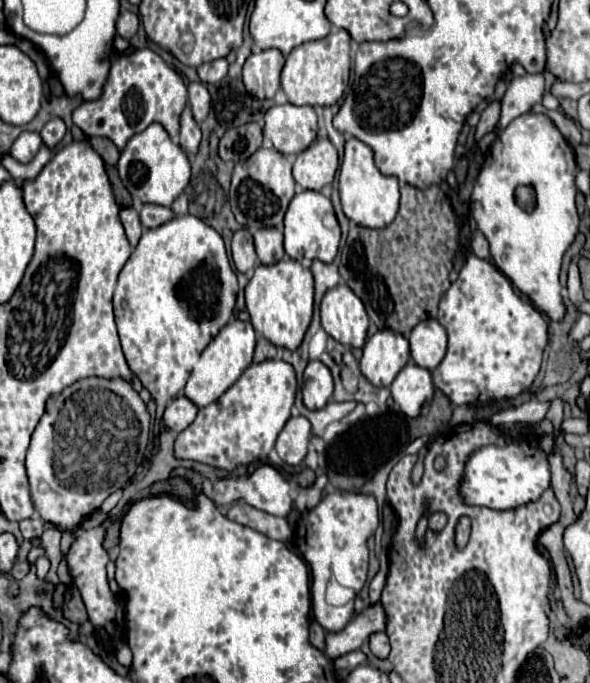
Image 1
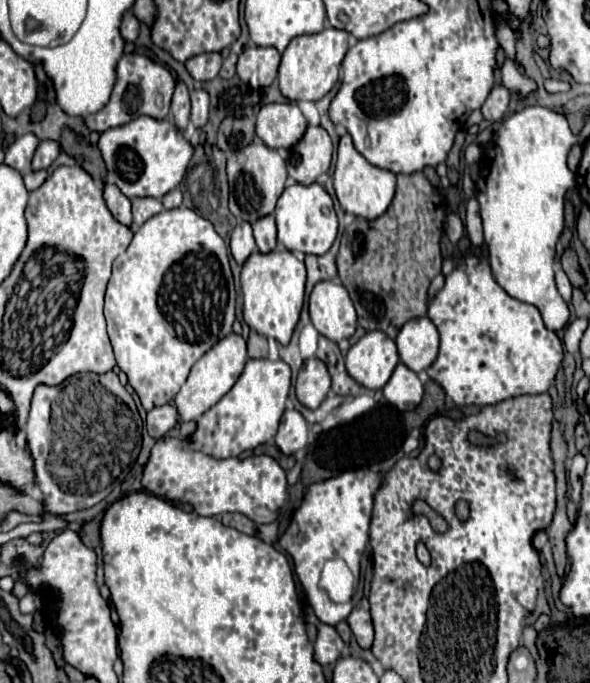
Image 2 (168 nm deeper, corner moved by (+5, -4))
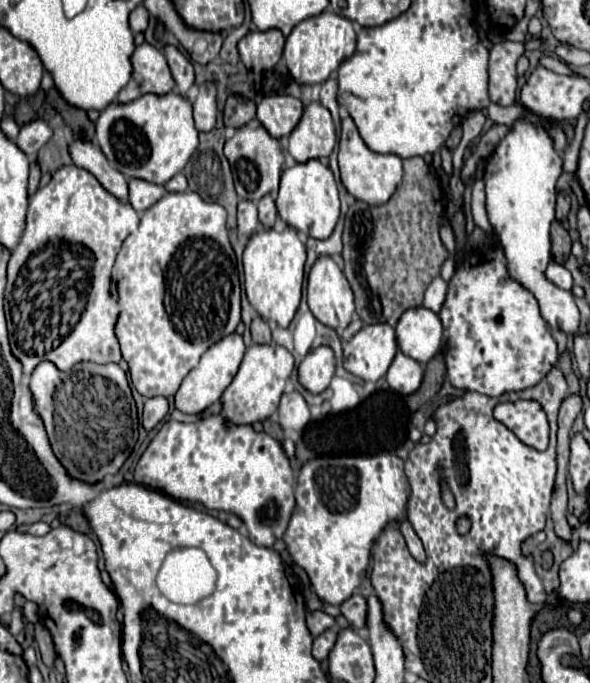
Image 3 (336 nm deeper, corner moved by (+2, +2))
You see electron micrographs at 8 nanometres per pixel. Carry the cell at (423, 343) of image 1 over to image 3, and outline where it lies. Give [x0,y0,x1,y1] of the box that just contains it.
[397,307,441,363]

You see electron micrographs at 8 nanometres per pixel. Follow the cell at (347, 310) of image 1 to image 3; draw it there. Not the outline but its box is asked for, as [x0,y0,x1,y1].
[307,257,355,329]

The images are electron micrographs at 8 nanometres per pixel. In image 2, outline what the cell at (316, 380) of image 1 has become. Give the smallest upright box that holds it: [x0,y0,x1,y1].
[296,359,330,409]

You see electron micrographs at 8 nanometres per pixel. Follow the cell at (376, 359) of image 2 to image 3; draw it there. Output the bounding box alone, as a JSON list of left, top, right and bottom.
[343,323,397,381]

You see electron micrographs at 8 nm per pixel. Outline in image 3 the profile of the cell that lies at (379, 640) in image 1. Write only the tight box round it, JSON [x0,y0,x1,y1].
[339,593,367,629]

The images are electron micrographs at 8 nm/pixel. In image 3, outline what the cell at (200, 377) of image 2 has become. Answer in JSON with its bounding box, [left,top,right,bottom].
[175,333,247,415]

